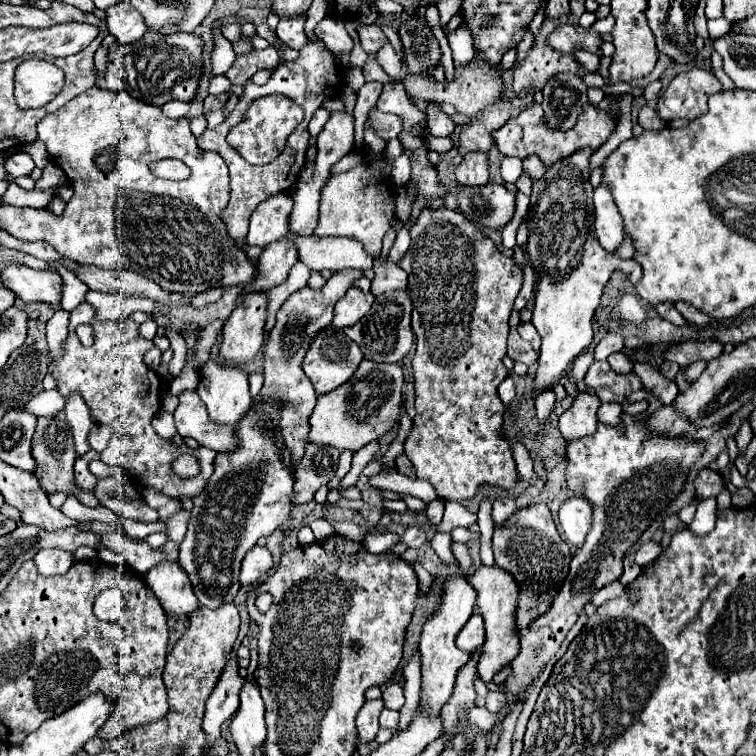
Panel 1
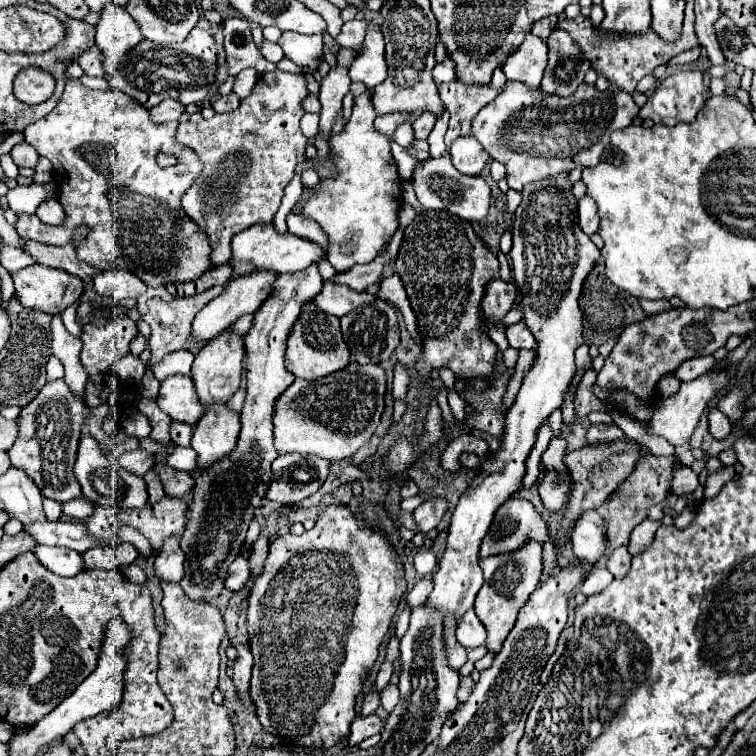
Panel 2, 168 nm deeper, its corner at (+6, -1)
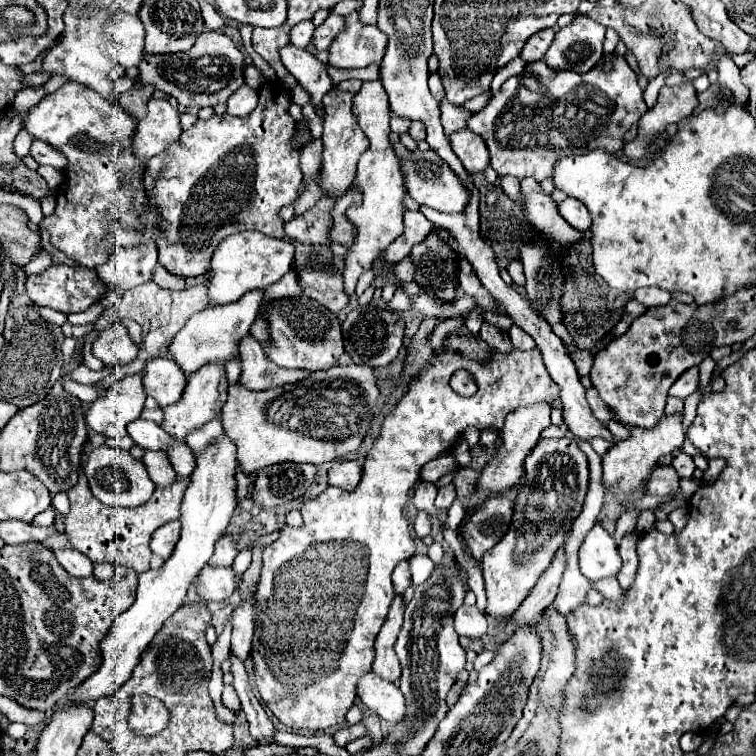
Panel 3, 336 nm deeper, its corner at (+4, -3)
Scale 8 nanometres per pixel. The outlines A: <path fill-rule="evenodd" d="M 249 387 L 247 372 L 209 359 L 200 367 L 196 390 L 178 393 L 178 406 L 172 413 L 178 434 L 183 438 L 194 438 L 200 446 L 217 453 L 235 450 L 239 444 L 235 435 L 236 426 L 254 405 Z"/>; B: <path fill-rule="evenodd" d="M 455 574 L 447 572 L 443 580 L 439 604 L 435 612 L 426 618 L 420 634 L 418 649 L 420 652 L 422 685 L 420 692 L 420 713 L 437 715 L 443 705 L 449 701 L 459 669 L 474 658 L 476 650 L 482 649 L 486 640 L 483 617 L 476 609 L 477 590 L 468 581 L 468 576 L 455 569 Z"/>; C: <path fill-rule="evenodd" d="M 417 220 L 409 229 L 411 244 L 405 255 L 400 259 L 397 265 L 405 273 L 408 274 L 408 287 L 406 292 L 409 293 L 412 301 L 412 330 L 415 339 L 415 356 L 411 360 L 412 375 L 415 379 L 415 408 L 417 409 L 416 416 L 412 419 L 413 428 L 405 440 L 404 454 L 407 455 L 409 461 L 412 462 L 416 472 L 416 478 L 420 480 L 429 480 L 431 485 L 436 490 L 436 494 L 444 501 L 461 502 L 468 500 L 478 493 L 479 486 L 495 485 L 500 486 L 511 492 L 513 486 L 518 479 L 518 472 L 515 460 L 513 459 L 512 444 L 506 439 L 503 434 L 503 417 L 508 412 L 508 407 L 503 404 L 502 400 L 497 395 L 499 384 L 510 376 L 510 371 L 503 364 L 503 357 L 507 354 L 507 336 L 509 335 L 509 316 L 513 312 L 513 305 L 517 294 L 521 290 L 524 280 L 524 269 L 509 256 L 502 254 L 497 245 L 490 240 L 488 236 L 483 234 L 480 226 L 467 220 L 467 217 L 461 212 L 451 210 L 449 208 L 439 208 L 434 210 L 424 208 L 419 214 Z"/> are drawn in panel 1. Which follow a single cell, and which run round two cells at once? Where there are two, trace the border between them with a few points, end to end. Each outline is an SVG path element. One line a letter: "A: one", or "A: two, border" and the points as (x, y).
A: two, border (196, 390), (208, 417), (212, 421), (221, 425), (235, 427)
B: two, border (475, 608), (455, 638), (455, 643), (461, 649), (472, 654)
C: one

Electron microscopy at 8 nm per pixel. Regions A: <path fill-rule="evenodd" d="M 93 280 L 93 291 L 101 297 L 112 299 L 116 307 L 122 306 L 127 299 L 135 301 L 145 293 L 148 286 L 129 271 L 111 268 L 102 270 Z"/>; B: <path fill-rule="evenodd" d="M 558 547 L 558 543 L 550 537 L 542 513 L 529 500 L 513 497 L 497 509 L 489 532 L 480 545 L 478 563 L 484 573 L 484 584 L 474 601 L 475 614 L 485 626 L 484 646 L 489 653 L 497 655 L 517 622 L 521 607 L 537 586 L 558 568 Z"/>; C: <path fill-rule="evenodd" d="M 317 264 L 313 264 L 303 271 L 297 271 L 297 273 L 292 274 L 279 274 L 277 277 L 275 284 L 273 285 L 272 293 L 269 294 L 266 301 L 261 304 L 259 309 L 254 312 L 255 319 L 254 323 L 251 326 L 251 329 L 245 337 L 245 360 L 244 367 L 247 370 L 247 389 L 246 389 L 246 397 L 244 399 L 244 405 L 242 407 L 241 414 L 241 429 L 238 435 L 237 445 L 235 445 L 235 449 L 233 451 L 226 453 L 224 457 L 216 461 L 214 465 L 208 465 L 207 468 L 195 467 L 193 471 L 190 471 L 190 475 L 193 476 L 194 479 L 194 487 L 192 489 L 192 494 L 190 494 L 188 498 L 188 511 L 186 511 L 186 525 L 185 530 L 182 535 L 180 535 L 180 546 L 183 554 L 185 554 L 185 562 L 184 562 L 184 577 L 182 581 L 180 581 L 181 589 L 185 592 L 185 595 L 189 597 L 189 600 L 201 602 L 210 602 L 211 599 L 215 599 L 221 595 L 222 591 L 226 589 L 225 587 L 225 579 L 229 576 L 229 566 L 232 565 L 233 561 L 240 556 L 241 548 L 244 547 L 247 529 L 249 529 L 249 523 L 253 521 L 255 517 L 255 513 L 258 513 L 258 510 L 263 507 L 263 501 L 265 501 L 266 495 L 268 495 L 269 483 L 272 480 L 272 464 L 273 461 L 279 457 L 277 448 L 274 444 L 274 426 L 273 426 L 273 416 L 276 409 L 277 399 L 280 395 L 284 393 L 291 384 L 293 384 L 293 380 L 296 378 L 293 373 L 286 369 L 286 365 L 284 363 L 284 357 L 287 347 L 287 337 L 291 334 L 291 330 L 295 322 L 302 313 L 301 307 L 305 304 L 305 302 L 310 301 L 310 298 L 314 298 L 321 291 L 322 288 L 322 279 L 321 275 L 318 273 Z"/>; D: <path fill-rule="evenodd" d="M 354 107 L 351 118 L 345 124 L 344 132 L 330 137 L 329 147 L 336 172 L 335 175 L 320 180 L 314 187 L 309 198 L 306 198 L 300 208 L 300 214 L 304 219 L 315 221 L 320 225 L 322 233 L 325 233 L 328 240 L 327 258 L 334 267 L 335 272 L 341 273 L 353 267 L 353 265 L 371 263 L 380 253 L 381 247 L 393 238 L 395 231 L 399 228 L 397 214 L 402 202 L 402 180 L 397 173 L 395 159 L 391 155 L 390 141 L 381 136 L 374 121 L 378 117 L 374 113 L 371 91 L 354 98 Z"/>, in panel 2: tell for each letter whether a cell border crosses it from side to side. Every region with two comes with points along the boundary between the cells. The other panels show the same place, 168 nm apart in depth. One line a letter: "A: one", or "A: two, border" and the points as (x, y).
A: one
B: two, border (480, 558), (513, 552), (530, 540), (535, 540), (541, 547), (541, 582)
C: one
D: one

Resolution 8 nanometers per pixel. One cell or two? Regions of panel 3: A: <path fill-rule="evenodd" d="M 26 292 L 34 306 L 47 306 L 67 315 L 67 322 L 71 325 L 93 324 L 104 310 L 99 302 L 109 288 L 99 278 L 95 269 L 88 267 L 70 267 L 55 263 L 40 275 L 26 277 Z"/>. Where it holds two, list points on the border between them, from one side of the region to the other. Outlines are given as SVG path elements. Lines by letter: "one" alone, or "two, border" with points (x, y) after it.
A: two, border (98, 301), (93, 302), (83, 310), (70, 312), (67, 315)

